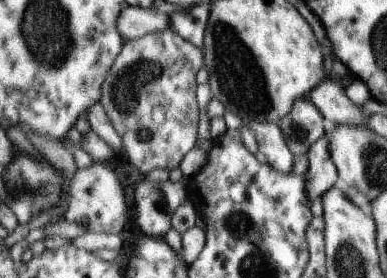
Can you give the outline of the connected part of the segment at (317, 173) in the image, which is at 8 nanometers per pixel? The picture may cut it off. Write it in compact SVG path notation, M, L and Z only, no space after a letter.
M324 135L307 152L310 168L306 177L306 192L309 198L323 198L332 187L339 185L339 172L330 148L330 138Z

